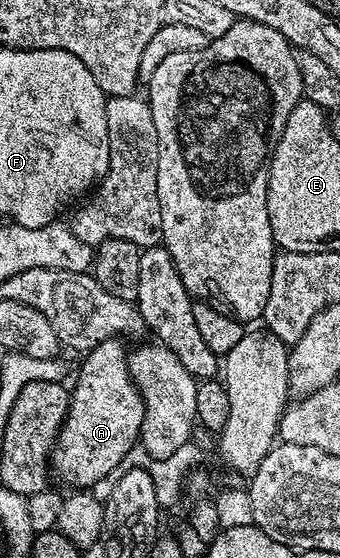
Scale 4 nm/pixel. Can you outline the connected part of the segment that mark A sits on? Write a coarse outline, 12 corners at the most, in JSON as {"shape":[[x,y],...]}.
{"shape":[[119,338],[86,351],[50,473],[90,488],[139,442]]}

